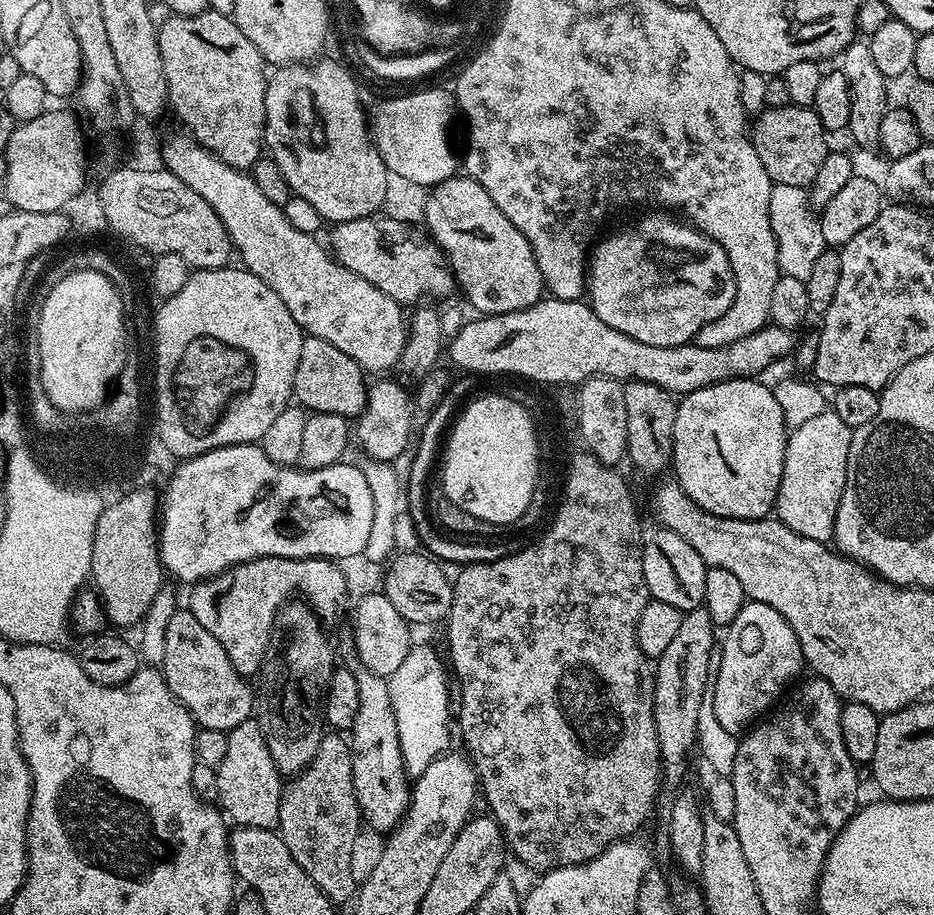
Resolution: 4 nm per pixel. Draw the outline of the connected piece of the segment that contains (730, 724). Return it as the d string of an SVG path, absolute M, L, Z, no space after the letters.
M747 601L742 610L738 612L738 617L734 618L734 622L727 625L725 629L726 636L724 638L724 644L720 646L720 652L722 648L722 654L718 656L716 664L716 671L712 682L712 697L714 698L714 714L717 715L718 722L721 723L725 729L731 733L739 735L743 733L758 717L761 717L764 713L767 713L774 705L775 702L785 693L785 690L802 674L801 670L804 670L804 655L802 654L801 643L798 642L798 636L794 634L793 628L785 620L785 616L780 614L778 610L774 610L772 606L767 606L765 603L758 603L756 601Z

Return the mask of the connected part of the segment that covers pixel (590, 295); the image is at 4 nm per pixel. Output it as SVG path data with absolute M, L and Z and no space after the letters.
M652 210L649 212L652 213L649 216L642 217L637 224L632 224L629 228L624 228L621 232L606 237L604 241L601 239L591 249L590 263L586 268L586 296L591 303L594 314L598 314L598 318L602 318L602 322L606 322L606 326L614 326L614 330L622 330L622 334L630 334L630 338L638 338L638 342L646 342L646 346L690 344L695 341L698 330L702 330L702 326L712 324L718 318L725 316L730 310L736 293L734 270L730 266L730 258L726 254L726 250L722 250L722 246L718 246L718 242L714 242L705 232L701 232L699 228L693 228L691 223L681 222L675 215L669 214L667 211Z

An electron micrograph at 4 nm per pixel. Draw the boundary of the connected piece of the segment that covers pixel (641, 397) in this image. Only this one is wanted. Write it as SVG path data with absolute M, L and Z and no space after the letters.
M630 380L624 384L626 398L626 434L628 435L627 459L640 472L659 477L663 468L672 462L674 446L674 418L676 417L677 397L654 382Z

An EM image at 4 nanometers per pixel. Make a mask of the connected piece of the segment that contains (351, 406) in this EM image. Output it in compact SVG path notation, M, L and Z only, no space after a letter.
M305 335L302 342L302 354L298 358L298 370L294 374L292 395L295 403L309 413L326 412L349 418L359 417L367 404L370 387L364 369L350 358L350 354L342 354L338 346L330 346L317 336Z

